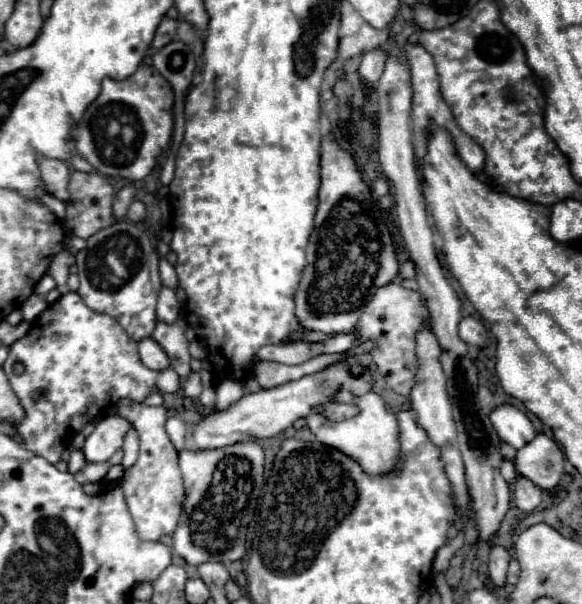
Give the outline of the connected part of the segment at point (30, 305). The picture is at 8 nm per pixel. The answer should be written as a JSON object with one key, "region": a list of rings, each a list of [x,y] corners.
{"region":[[[32,294],[32,296],[24,302],[24,306],[22,306],[22,316],[24,316],[24,320],[26,320],[26,322],[36,320],[36,318],[44,312],[46,306],[48,306],[48,302],[46,302],[42,296]]]}

